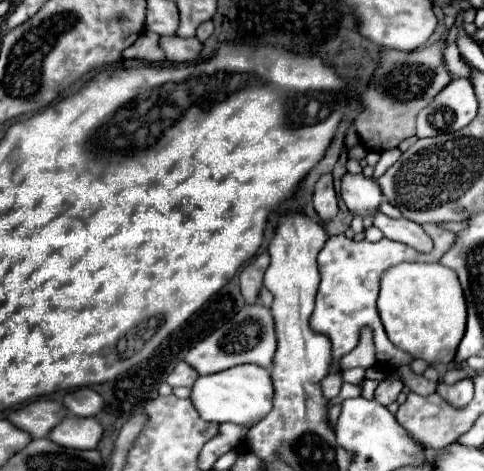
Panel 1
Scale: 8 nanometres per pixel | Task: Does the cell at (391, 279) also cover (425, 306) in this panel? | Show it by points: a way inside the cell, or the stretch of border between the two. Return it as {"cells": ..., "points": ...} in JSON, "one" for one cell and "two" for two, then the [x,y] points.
{"cells":"one","points":[[410,289]]}

